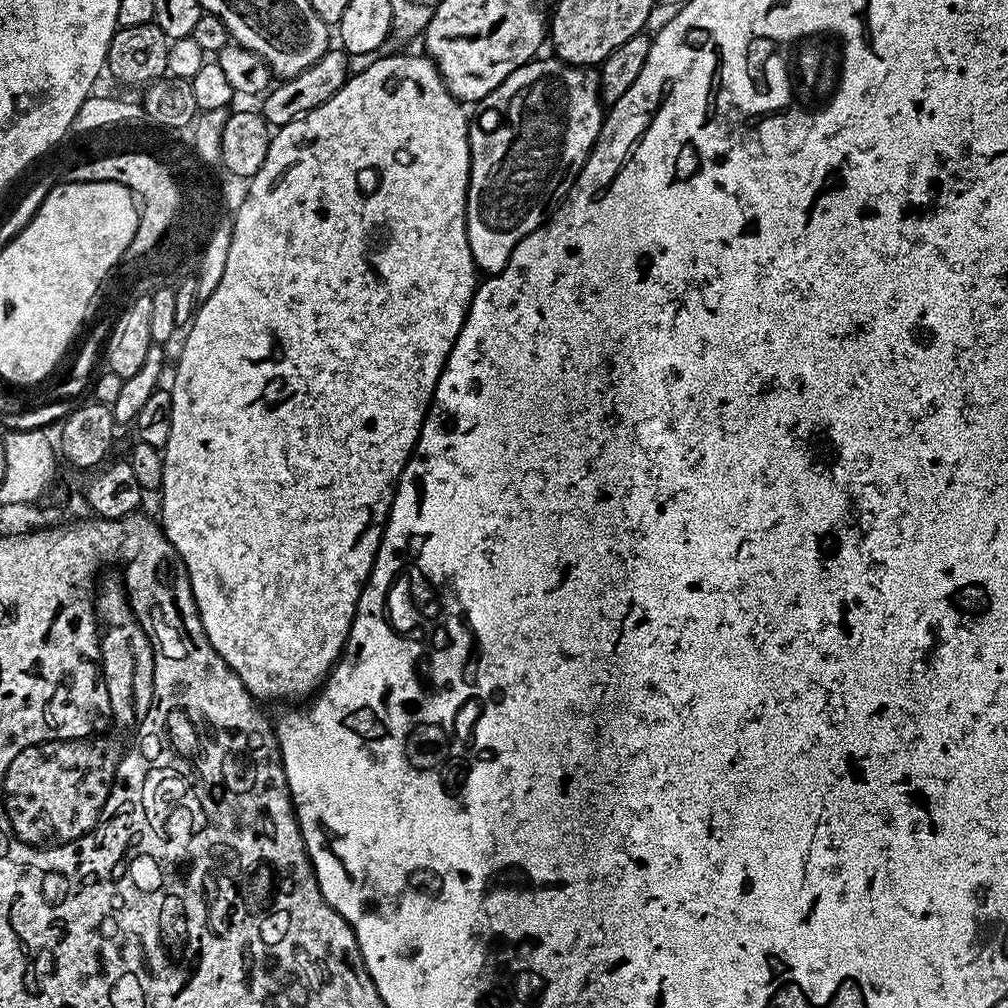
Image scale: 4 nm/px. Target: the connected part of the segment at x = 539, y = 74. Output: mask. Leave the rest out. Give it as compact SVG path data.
M537 58L514 70L502 86L478 101L476 116L474 112L468 121L470 170L466 238L476 267L484 274L502 271L506 262L510 262L514 246L544 223L553 207L552 199L559 192L564 194L571 189L580 167L600 137L602 89L599 75L591 67L565 64L559 58L551 59Z

